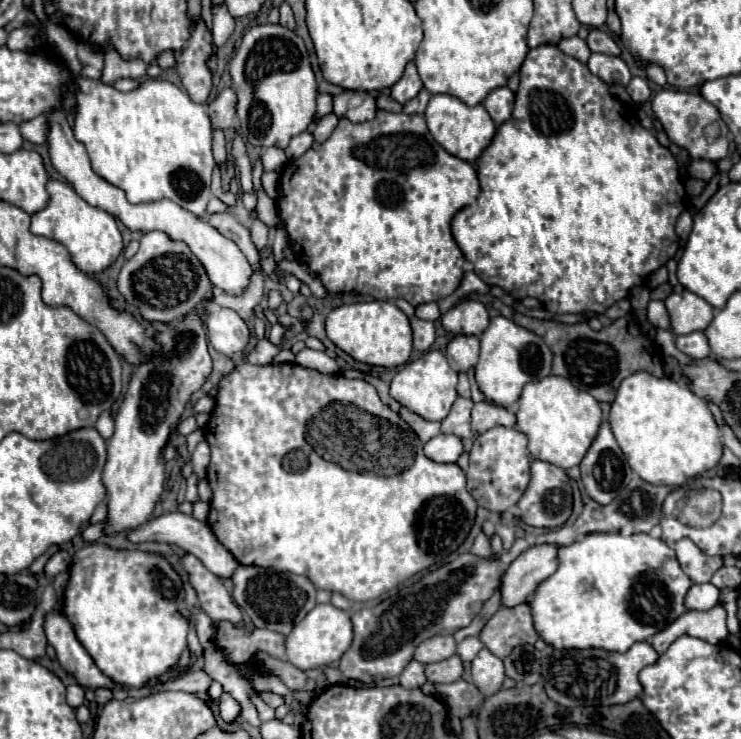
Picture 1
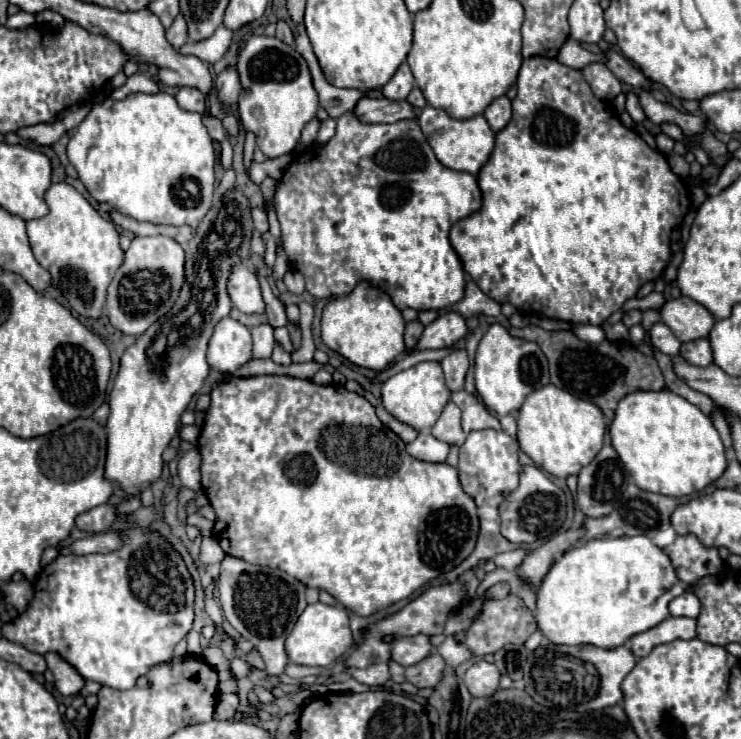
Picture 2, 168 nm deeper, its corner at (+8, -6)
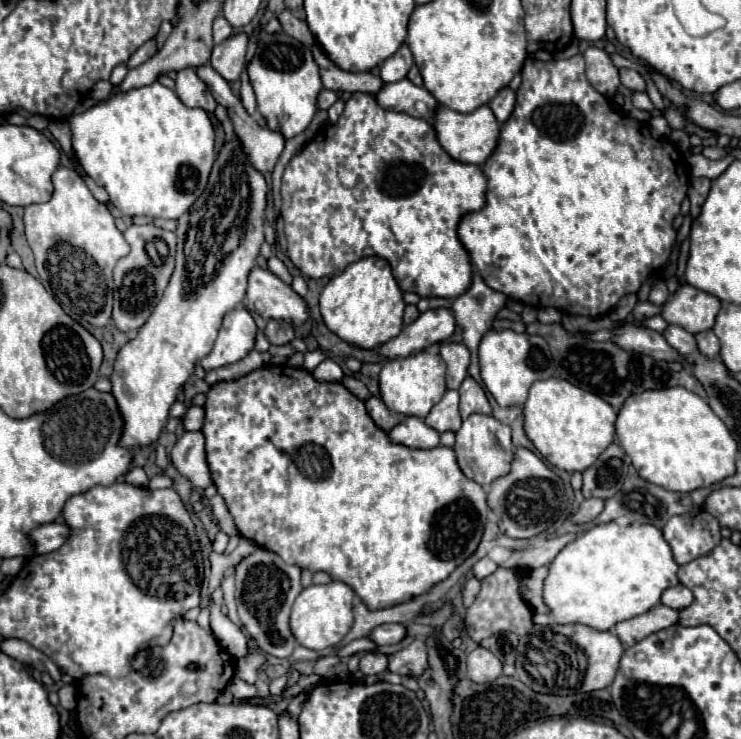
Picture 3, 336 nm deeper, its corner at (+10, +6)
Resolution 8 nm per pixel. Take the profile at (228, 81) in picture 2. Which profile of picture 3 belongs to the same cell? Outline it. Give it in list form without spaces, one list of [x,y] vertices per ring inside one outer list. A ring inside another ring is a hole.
[[[233,34],[213,48],[209,62],[227,82],[235,82],[241,78],[241,72],[245,68],[247,42],[247,34]]]

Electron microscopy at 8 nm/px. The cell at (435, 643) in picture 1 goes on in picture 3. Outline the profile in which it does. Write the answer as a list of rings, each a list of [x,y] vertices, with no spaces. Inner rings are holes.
[[[381,624],[377,626],[369,638],[373,642],[377,642],[379,646],[387,646],[387,644],[397,644],[407,636],[407,626],[405,624]]]

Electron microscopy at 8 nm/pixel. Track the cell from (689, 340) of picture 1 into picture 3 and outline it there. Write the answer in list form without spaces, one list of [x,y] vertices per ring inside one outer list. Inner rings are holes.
[[[705,330],[705,332],[695,334],[695,340],[697,340],[697,348],[699,348],[699,352],[703,356],[715,358],[719,354],[719,340],[713,334],[713,330]]]

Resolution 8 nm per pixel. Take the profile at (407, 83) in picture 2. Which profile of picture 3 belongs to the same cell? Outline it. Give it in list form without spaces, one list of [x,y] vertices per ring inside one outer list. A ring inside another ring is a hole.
[[[403,44],[389,60],[383,62],[381,66],[381,78],[383,82],[399,82],[407,76],[409,68],[413,66],[413,56],[407,44]]]

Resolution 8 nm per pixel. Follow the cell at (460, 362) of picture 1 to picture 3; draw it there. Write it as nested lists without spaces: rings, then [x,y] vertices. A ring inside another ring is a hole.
[[[443,342],[439,354],[447,364],[447,388],[459,388],[461,380],[467,376],[469,350],[459,342]]]

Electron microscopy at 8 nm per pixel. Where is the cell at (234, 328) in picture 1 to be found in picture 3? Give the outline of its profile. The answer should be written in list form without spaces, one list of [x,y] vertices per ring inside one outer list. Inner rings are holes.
[[[237,306],[223,318],[213,350],[201,360],[201,366],[209,372],[213,368],[245,358],[253,350],[255,332],[257,326],[253,322],[253,316],[243,306]]]

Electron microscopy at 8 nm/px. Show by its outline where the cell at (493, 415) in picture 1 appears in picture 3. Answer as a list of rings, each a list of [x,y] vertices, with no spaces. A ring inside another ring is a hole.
[[[467,376],[463,380],[463,384],[459,388],[459,396],[461,396],[461,402],[459,402],[461,418],[467,418],[473,412],[491,414],[491,404],[489,404],[483,388],[471,376]]]

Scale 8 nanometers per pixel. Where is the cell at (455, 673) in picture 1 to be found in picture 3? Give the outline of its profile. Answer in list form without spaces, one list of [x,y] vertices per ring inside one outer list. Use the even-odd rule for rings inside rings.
[[[423,638],[413,640],[407,648],[389,656],[389,672],[419,678],[429,668],[427,646]]]

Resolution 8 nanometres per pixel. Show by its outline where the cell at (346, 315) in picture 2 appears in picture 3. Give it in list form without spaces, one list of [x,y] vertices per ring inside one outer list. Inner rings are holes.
[[[363,258],[349,264],[339,276],[335,276],[321,292],[319,308],[325,326],[341,340],[373,350],[395,338],[403,330],[403,292],[399,290],[391,266],[383,258]]]

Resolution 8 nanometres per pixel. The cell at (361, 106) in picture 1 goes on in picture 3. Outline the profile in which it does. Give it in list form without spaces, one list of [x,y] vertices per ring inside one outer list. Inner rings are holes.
[[[407,78],[393,84],[385,84],[381,92],[375,94],[375,98],[377,104],[385,110],[405,112],[413,118],[421,118],[427,122],[433,120],[435,108],[439,106],[439,102],[425,88],[411,84]]]

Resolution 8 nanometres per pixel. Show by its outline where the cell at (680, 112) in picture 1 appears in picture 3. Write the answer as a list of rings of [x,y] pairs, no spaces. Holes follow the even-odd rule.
[[[621,68],[619,74],[621,74],[621,84],[627,86],[629,90],[633,90],[633,92],[645,92],[647,90],[647,82],[639,72],[629,70],[629,68]]]

